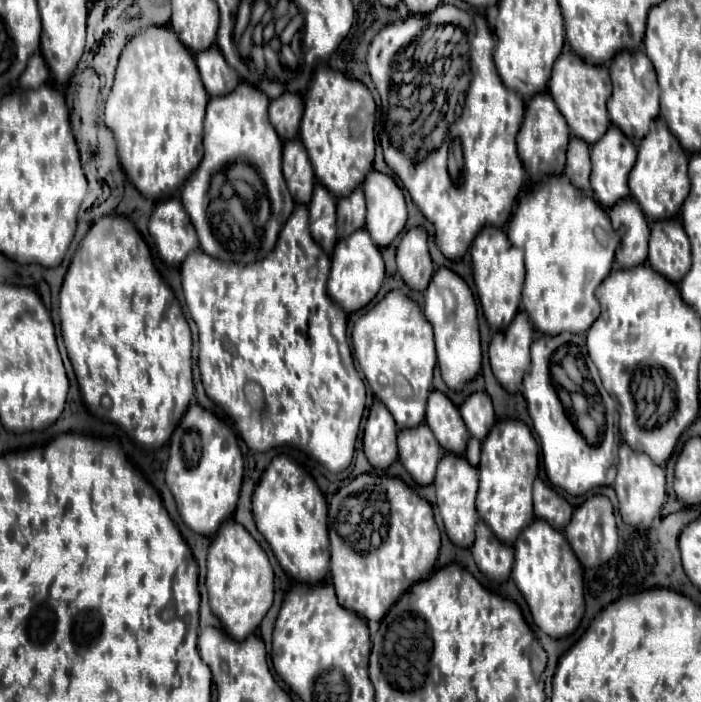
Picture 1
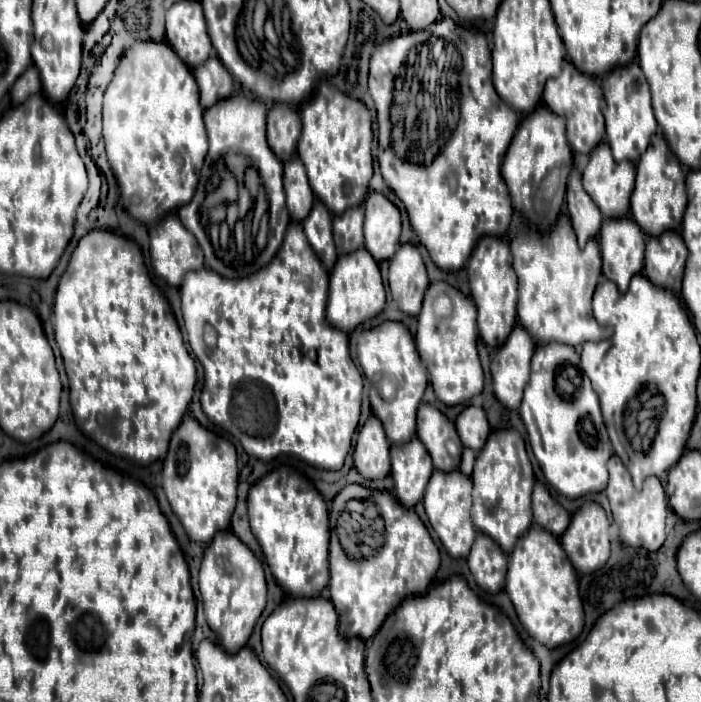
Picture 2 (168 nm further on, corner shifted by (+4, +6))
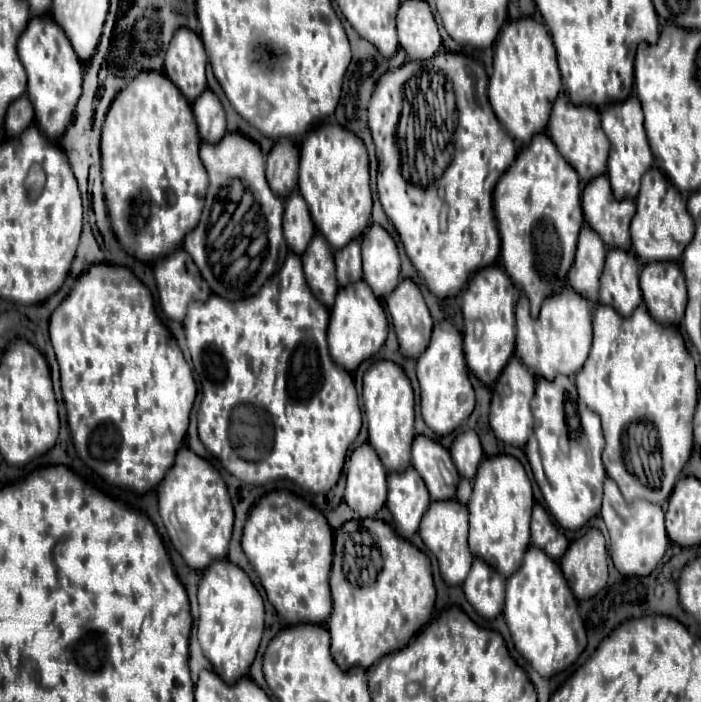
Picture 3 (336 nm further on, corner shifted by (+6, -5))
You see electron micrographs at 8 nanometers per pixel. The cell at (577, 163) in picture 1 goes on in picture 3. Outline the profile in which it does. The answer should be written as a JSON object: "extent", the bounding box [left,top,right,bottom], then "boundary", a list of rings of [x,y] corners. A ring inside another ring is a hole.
{"extent":[569,225,605,303],"boundary":[[[583,225],[577,239],[577,255],[575,263],[569,271],[569,285],[587,295],[589,301],[599,303],[599,275],[605,261],[605,243],[601,243],[601,237],[597,231],[593,231],[589,225]]]}

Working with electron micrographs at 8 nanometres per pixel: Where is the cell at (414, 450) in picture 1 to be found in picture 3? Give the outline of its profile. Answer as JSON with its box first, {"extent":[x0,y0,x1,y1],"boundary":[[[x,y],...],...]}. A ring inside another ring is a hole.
{"extent":[387,467,431,539],"boundary":[[[407,467],[405,471],[391,471],[387,475],[387,489],[387,507],[395,521],[393,527],[401,537],[409,539],[419,529],[431,501],[425,481],[413,467]]]}

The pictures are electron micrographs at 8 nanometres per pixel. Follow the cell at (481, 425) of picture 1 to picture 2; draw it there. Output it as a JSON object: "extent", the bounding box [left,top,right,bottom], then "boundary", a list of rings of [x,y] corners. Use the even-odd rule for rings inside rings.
{"extent":[455,406,491,454],"boundary":[[[479,406],[465,408],[455,420],[455,428],[457,428],[457,434],[463,442],[463,446],[471,448],[475,454],[483,448],[489,432],[491,432],[487,416],[485,416],[483,408],[479,408]]]}

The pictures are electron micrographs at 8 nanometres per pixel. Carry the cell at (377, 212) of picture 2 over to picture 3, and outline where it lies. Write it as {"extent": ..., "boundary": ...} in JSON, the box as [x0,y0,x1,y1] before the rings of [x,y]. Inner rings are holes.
{"extent":[361,223,401,297],"boundary":[[[373,223],[361,237],[363,279],[377,297],[387,297],[399,283],[401,263],[393,237],[387,229]]]}

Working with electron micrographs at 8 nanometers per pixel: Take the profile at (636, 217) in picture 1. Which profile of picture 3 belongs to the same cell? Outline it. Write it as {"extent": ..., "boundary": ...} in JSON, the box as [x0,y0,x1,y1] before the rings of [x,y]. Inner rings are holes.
{"extent":[599,251,643,317],"boundary":[[[607,251],[601,273],[599,301],[611,305],[623,317],[629,317],[633,309],[641,305],[643,299],[639,287],[639,263],[633,251]]]}

